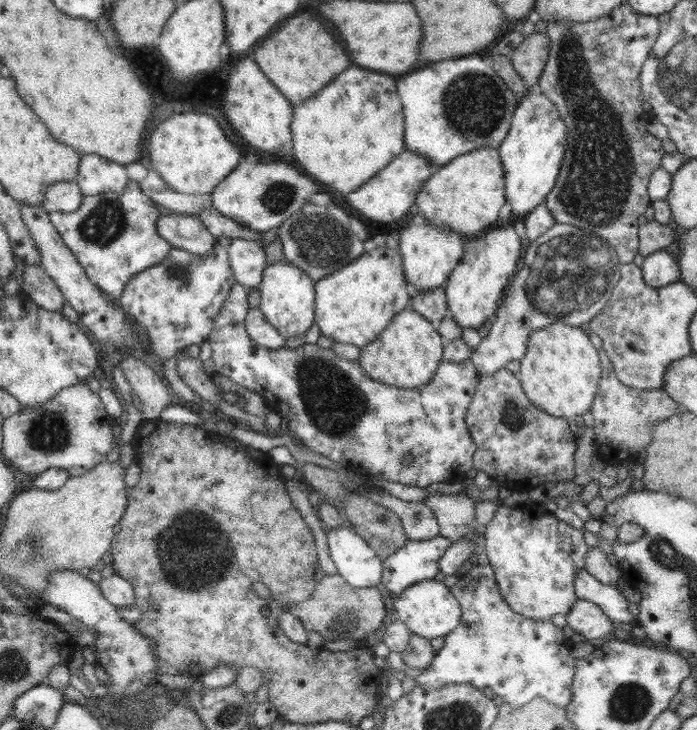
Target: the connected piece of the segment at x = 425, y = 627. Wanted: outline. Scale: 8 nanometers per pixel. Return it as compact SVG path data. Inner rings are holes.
M439 578L427 579L414 584L399 594L394 601L398 620L402 621L414 634L429 640L446 636L460 624L461 608L448 586Z

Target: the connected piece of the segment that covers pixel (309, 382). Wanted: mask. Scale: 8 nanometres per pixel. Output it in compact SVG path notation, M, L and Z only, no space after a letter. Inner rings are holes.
M234 282L222 308L220 308L214 319L214 326L208 335L207 340L212 347L211 358L214 360L215 370L224 376L228 376L232 382L236 382L240 387L247 388L248 390L266 398L268 408L272 408L274 412L278 412L278 414L282 414L282 417L290 420L288 427L296 433L296 436L308 451L318 453L320 456L324 456L324 458L327 458L332 462L336 462L336 464L339 464L343 469L348 469L351 466L354 468L354 466L356 466L356 468L360 468L360 470L366 470L366 474L374 475L382 480L404 485L412 485L421 489L427 488L434 483L464 483L467 480L467 473L473 468L473 456L477 449L476 444L472 441L470 431L464 422L464 417L466 416L469 404L472 402L472 397L474 396L480 377L476 373L475 366L470 359L460 361L459 363L442 359L440 366L436 369L433 379L428 384L424 384L419 388L400 388L399 386L390 386L383 382L376 382L364 372L364 369L357 360L350 361L342 359L334 353L332 348L324 349L317 344L306 344L291 350L286 347L270 349L256 344L248 336L245 327L245 318L247 317L248 311L251 309L248 306L247 293L247 287L244 287L241 283Z

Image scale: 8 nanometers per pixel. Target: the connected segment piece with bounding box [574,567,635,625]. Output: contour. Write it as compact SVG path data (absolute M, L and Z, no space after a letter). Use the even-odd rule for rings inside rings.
M585 567L578 568L574 584L577 598L599 606L614 624L635 622L628 609L628 600L618 591L616 585L600 583Z

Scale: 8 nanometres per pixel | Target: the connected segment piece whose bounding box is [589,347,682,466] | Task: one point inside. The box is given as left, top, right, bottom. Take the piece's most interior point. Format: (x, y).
(624, 417)

